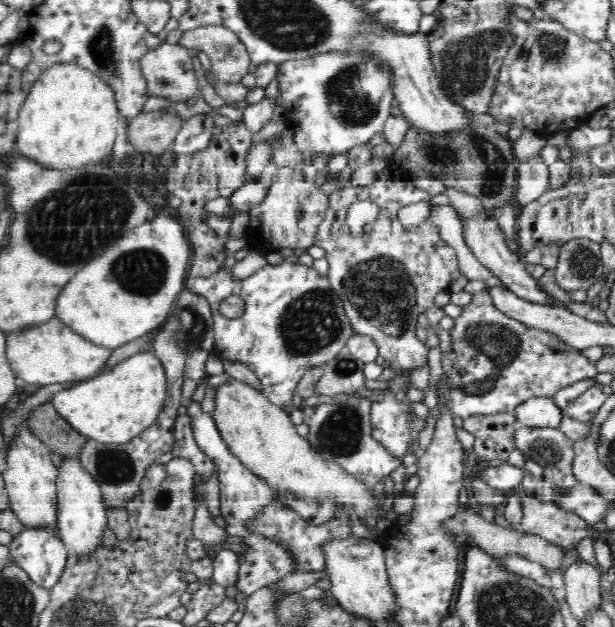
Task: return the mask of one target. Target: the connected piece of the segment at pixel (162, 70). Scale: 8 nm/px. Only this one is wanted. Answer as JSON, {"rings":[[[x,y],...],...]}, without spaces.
{"rings":[[[161,41],[157,47],[146,45],[145,51],[139,55],[139,70],[141,76],[147,84],[147,97],[163,97],[168,107],[163,107],[159,110],[161,114],[173,114],[177,116],[179,121],[183,121],[181,116],[176,114],[175,103],[183,103],[186,107],[190,107],[199,101],[201,94],[201,83],[197,77],[197,71],[193,67],[193,59],[189,55],[189,48],[183,47],[181,44],[173,44]]]}

